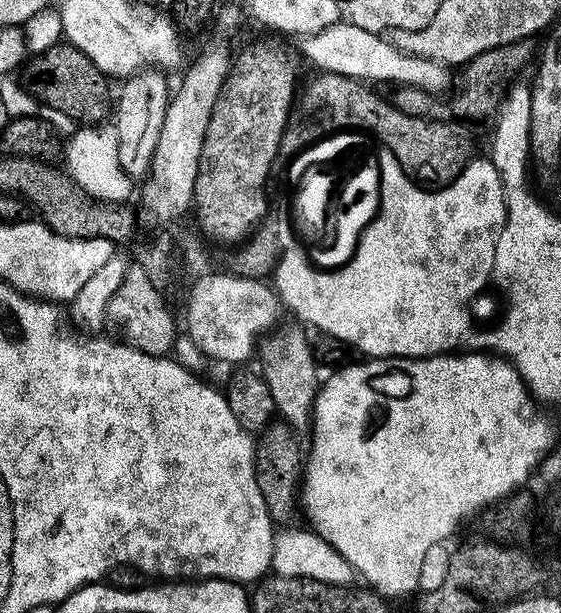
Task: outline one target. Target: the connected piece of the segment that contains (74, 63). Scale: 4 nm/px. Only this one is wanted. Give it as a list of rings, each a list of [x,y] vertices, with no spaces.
[[[59,43],[48,47],[44,51],[33,54],[21,66],[22,85],[27,94],[33,97],[35,102],[47,105],[47,110],[62,113],[71,122],[82,121],[83,126],[93,127],[107,120],[106,112],[112,109],[112,93],[110,97],[110,85],[105,73],[101,73],[74,45]]]

